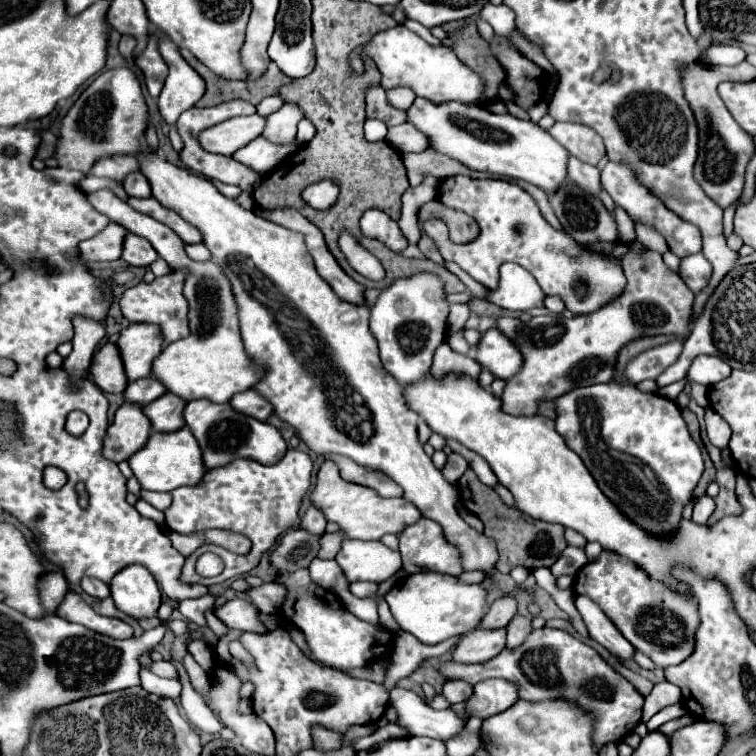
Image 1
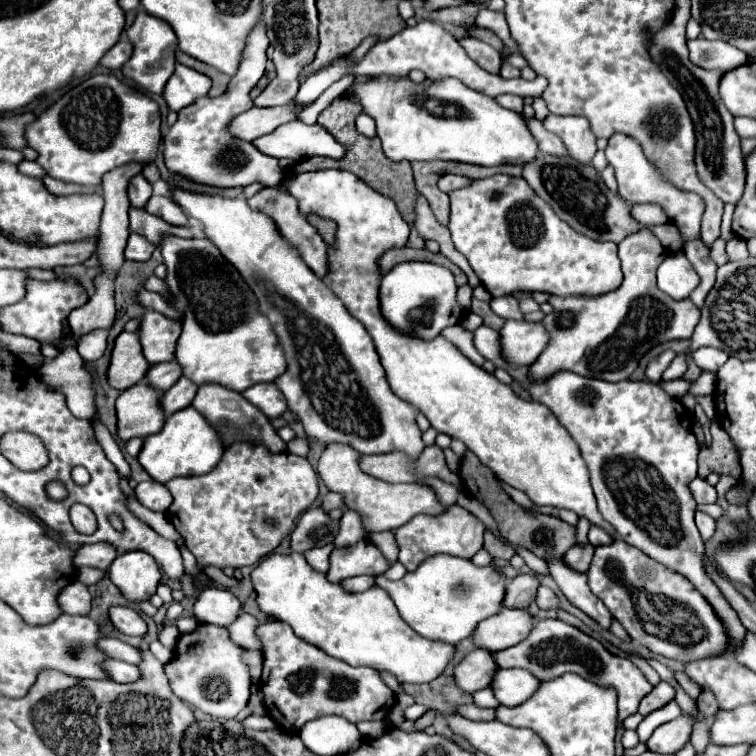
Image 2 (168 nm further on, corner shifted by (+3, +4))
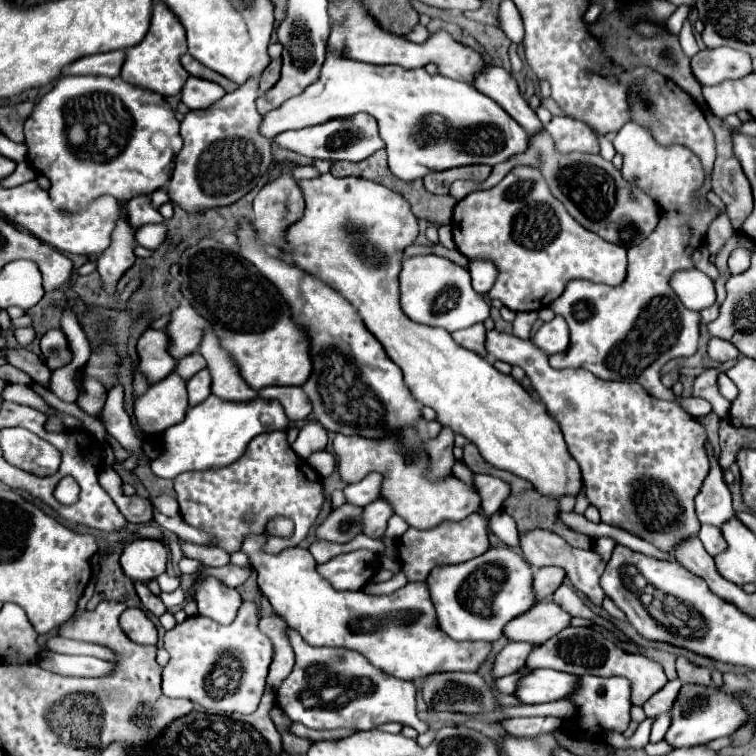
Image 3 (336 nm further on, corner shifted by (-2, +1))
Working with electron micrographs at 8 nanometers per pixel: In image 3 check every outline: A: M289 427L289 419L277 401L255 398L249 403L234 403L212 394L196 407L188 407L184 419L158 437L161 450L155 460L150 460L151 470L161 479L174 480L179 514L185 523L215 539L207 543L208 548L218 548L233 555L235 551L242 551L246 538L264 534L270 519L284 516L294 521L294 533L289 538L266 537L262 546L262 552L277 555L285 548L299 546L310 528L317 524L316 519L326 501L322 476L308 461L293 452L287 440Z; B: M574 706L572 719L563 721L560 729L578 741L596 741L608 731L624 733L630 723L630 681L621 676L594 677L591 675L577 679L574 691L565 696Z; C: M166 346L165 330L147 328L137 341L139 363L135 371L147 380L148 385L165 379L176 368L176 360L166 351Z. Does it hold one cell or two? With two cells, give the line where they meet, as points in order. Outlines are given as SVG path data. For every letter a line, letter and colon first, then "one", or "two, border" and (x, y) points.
A: two, border (286, 430), (257, 434), (247, 444), (244, 452), (226, 466), (182, 472), (174, 480)
B: one
C: one

